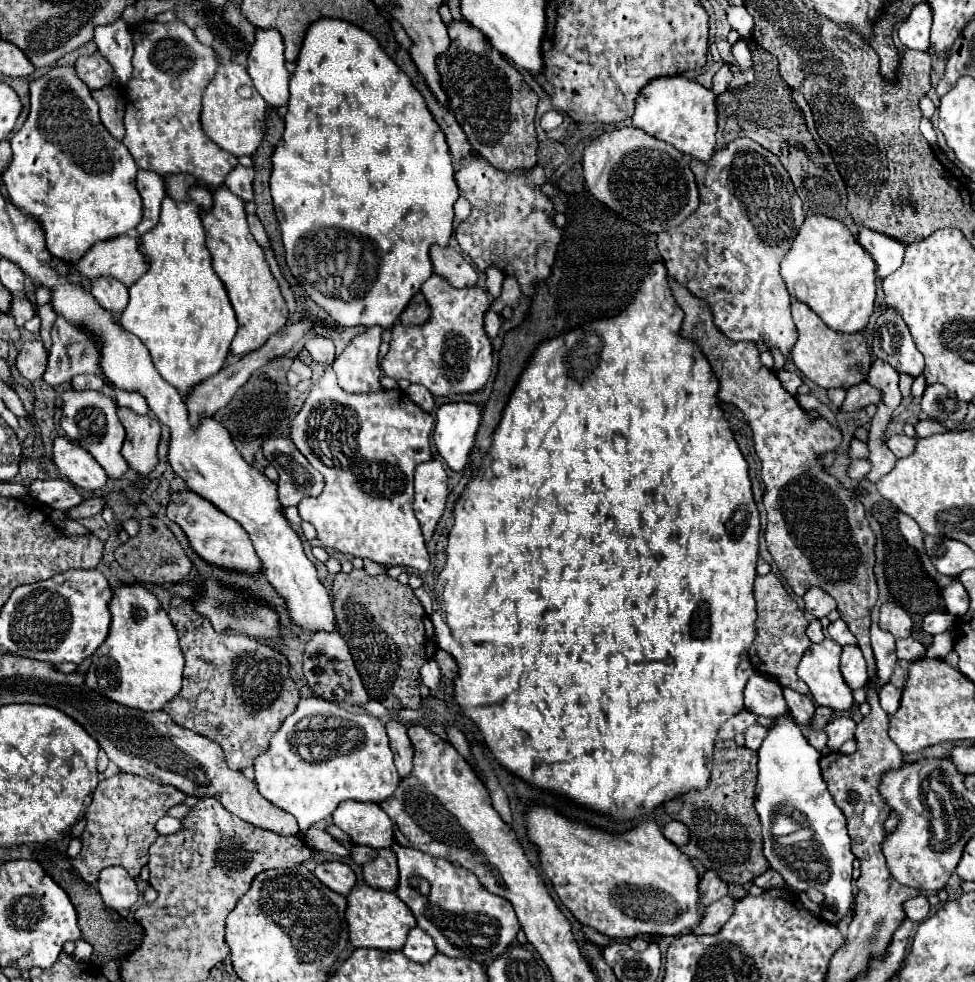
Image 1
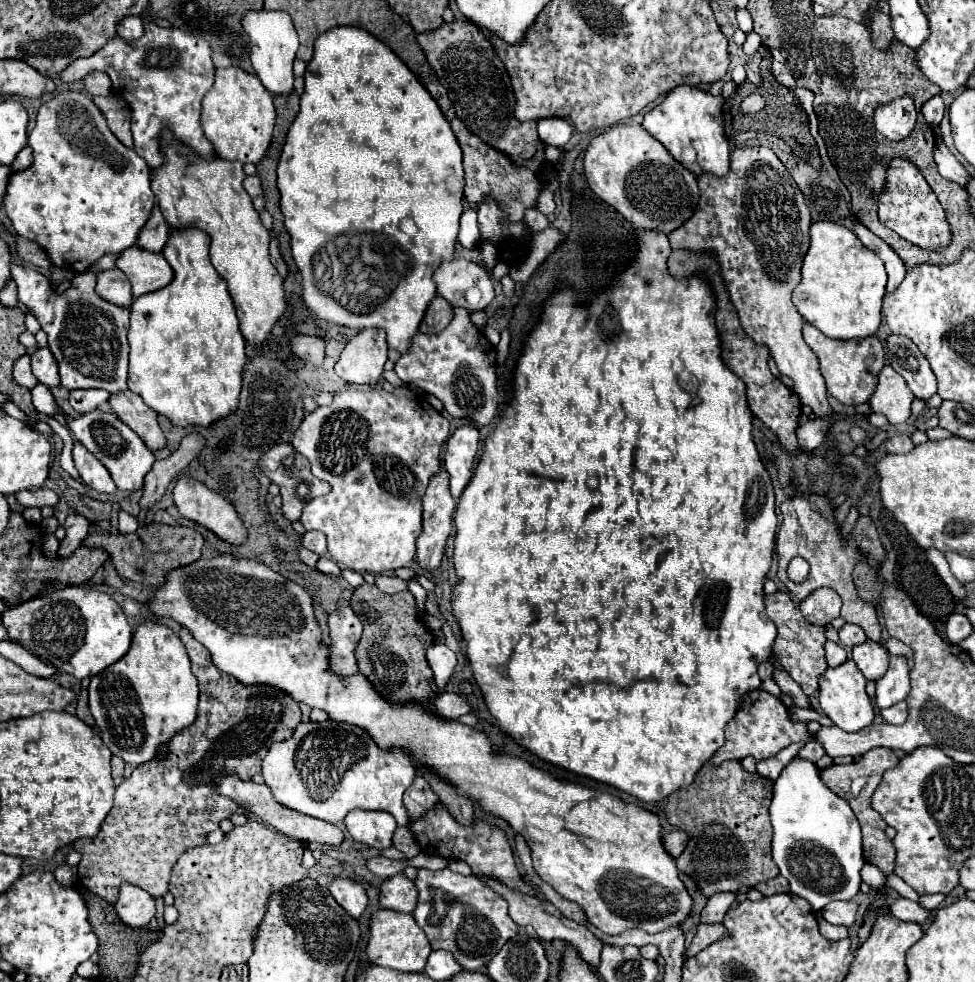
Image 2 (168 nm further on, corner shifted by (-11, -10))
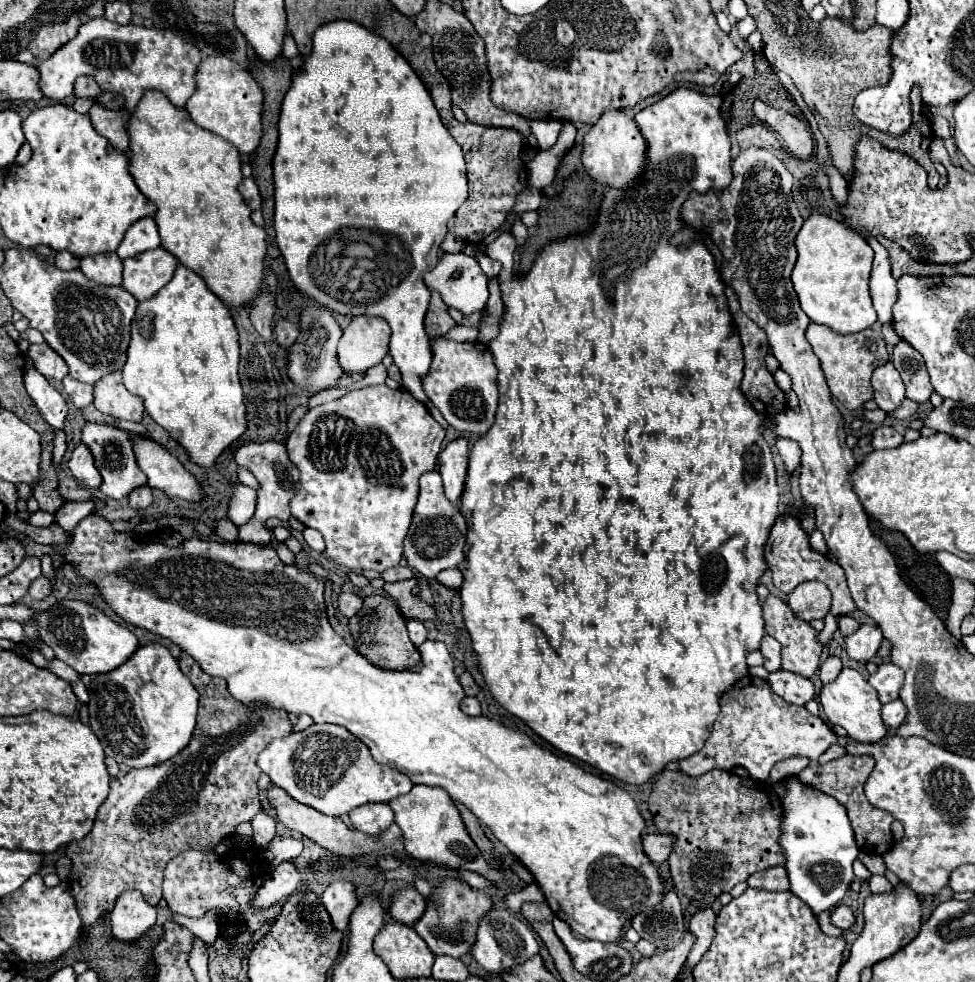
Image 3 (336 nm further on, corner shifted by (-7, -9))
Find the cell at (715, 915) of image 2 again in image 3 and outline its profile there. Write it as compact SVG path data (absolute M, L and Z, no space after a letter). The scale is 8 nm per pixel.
M701 908L693 914L691 922L689 922L689 930L691 934L695 934L695 946L687 958L687 964L697 964L699 958L707 952L707 948L711 946L711 940L713 940L713 924L715 924L715 914L711 908Z

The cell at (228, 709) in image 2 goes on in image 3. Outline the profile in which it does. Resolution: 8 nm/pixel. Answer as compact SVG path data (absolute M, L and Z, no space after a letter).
M185 652L181 654L179 666L199 692L197 728L189 746L163 764L129 770L125 776L113 778L111 792L99 808L91 832L67 846L65 854L73 864L69 888L75 894L75 906L79 910L83 928L95 924L101 914L111 912L117 896L125 890L139 890L151 906L157 906L157 902L161 900L163 870L171 858L185 850L213 852L213 848L221 840L235 834L235 828L241 822L253 820L253 816L261 810L257 788L261 770L257 766L257 756L271 740L283 738L293 730L285 710L271 710L269 706L261 704L243 706L235 702L231 694L227 694L227 684L223 682L223 678L203 674L203 670L195 666L193 658L189 658Z

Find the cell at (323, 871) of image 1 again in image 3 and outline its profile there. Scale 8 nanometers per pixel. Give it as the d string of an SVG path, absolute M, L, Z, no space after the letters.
M343 880L333 882L321 894L321 902L331 916L331 924L335 926L335 930L345 932L347 924L349 924L349 916L357 904L355 886L351 882L343 882Z

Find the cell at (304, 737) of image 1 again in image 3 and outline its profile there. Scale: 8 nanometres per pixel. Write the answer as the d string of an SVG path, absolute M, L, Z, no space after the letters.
M311 724L307 730L273 740L257 762L275 786L327 816L343 816L369 802L391 802L413 788L405 774L375 762L363 742L335 724Z

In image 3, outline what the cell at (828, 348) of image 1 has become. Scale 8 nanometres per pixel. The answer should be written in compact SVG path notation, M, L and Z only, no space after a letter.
M809 324L807 328L807 340L813 346L813 352L821 360L821 370L825 374L827 386L831 394L849 410L861 408L865 402L873 398L873 386L871 386L871 374L877 366L885 364L889 360L885 340L875 330L867 328L857 334L835 334L833 330L827 330L827 326Z

